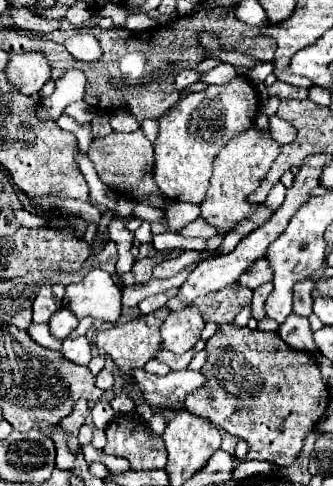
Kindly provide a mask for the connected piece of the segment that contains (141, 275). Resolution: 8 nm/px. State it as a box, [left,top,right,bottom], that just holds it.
[132,258,160,282]

